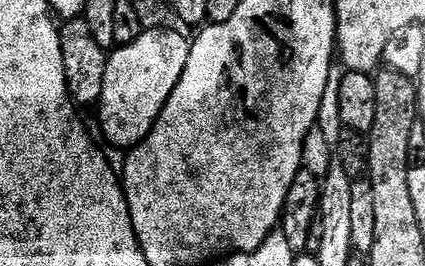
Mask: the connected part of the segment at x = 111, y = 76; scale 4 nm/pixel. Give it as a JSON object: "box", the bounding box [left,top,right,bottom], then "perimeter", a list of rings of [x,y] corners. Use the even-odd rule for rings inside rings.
{"box":[98,28,192,151],"perimeter":[[[172,28],[146,29],[134,43],[113,48],[108,53],[106,79],[98,102],[100,129],[105,139],[121,151],[142,144],[146,135],[150,135],[158,115],[162,115],[162,107],[166,107],[174,87],[178,87],[182,71],[186,71],[186,59],[192,47],[179,28]]]}

